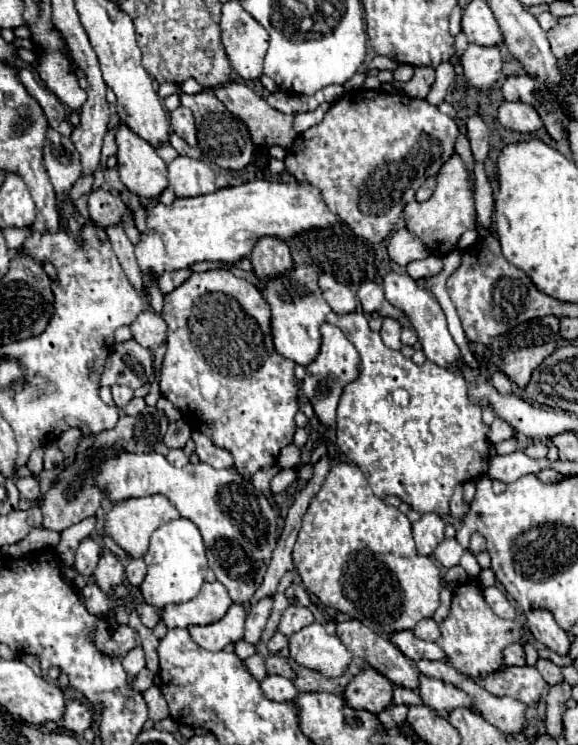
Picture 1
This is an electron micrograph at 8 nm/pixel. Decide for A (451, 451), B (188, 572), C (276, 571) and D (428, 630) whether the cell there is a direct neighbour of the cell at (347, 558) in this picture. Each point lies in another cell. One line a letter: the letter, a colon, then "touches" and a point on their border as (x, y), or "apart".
A: touches (365, 478)
B: apart
C: touches (304, 514)
D: touches (421, 619)

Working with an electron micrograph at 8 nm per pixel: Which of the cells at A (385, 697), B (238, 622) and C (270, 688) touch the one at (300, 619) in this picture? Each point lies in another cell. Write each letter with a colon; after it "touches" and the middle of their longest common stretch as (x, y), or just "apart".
A: apart
B: apart
C: apart

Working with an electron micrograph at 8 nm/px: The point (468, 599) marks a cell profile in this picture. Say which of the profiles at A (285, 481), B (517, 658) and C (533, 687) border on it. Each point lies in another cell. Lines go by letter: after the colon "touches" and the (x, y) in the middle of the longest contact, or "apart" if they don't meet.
A: apart
B: touches (504, 649)
C: touches (490, 674)

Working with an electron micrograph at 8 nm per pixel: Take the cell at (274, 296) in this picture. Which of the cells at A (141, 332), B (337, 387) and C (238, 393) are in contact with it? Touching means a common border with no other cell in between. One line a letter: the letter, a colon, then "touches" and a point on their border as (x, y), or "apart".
A: apart
B: touches (320, 343)
C: touches (270, 330)

